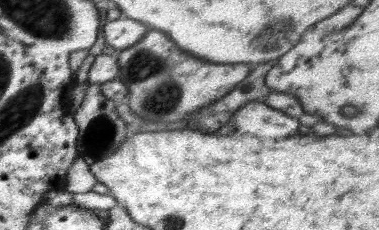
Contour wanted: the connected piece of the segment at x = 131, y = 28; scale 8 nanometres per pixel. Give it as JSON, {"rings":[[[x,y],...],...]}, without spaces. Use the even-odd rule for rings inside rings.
{"rings":[[[118,18],[109,20],[103,26],[103,36],[106,44],[110,44],[117,50],[125,50],[129,46],[135,46],[137,42],[149,32],[149,26],[129,20],[129,18]]]}

